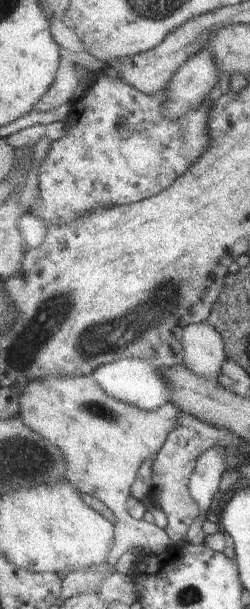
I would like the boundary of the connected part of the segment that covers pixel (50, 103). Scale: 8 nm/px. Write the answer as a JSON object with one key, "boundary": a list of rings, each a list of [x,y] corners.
{"boundary":[[[61,57],[61,65],[59,66],[56,80],[50,87],[48,94],[38,102],[35,110],[54,110],[54,108],[62,106],[64,102],[70,102],[70,98],[74,96],[78,84],[80,84],[80,77],[76,72],[75,64],[69,58]]]}

